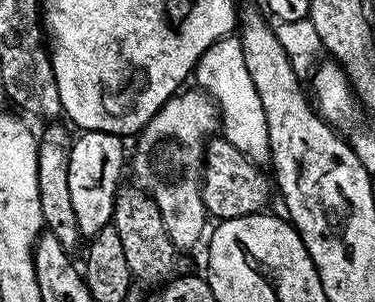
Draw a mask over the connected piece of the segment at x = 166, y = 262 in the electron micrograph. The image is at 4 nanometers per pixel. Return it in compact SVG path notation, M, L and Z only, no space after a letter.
M129 183L118 189L111 224L115 227L115 231L119 231L127 267L136 280L138 277L141 281L164 282L170 276L168 273L173 269L173 256L175 256L173 240L167 235L167 227L163 227L159 207L146 193L141 192L136 184Z

